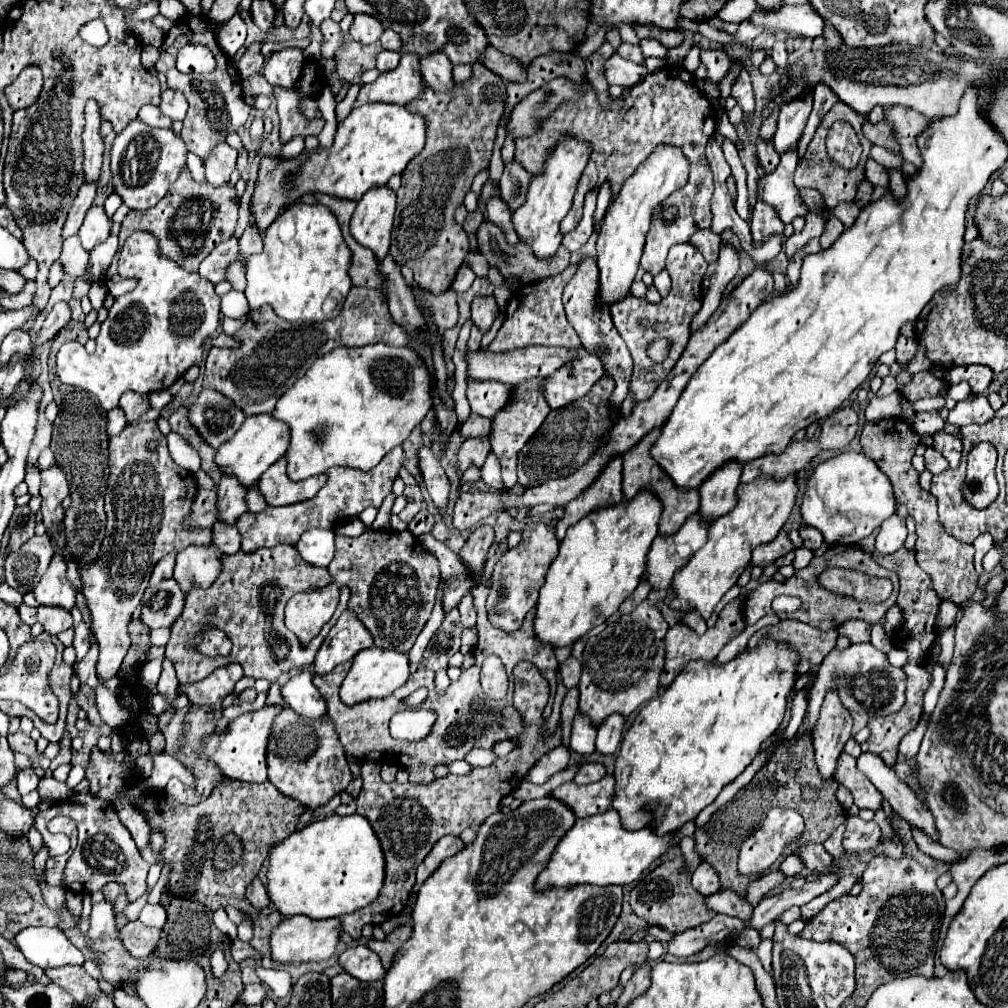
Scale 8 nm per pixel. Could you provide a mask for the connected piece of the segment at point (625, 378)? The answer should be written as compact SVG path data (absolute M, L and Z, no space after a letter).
M584 257L578 265L576 275L572 277L572 281L564 289L564 309L566 309L568 321L572 323L576 333L580 335L582 345L602 361L604 373L614 379L616 387L612 391L608 407L618 411L618 407L622 405L622 401L628 395L628 383L630 383L630 373L632 373L632 357L630 357L630 351L628 351L626 343L622 341L622 337L614 329L608 307L600 301L600 281L598 281L598 277L600 277L600 273L598 273L598 267L596 267L596 259L594 257Z

